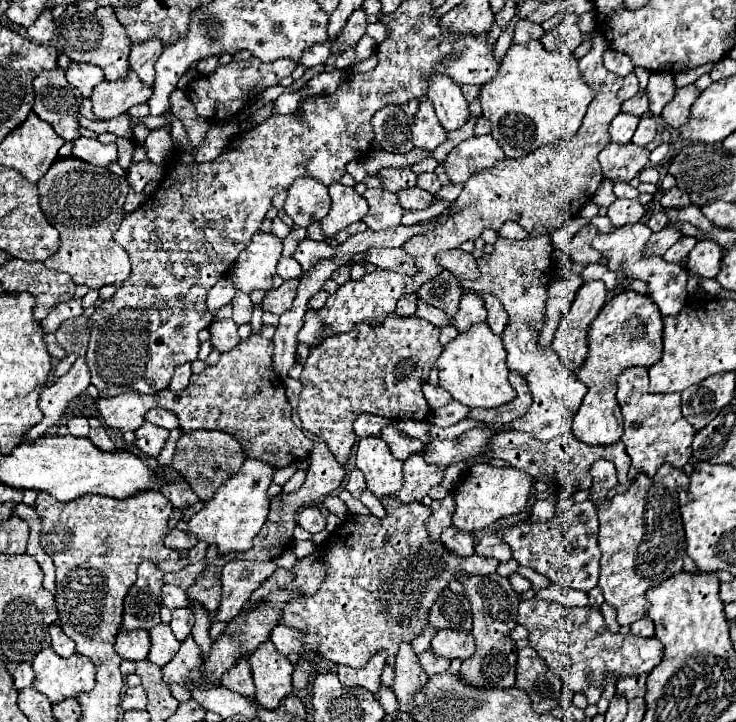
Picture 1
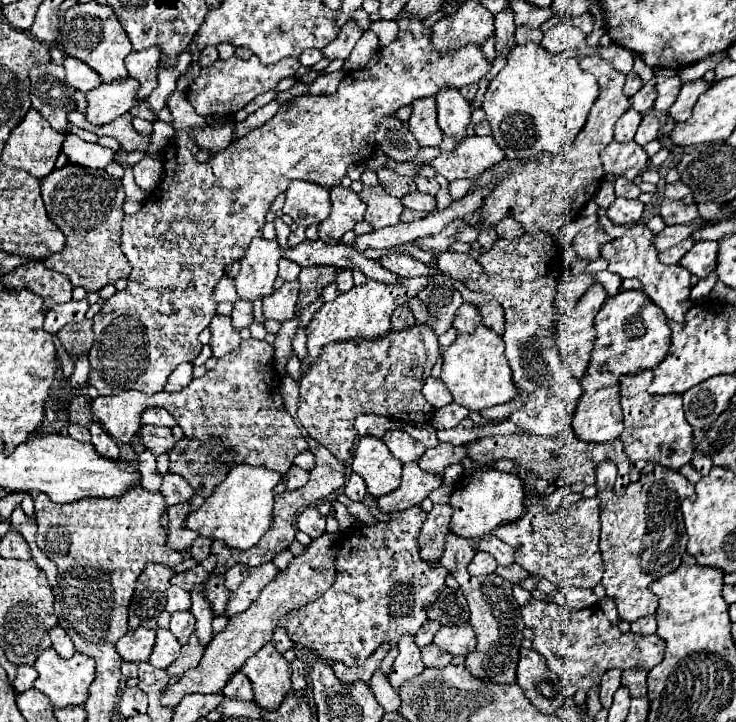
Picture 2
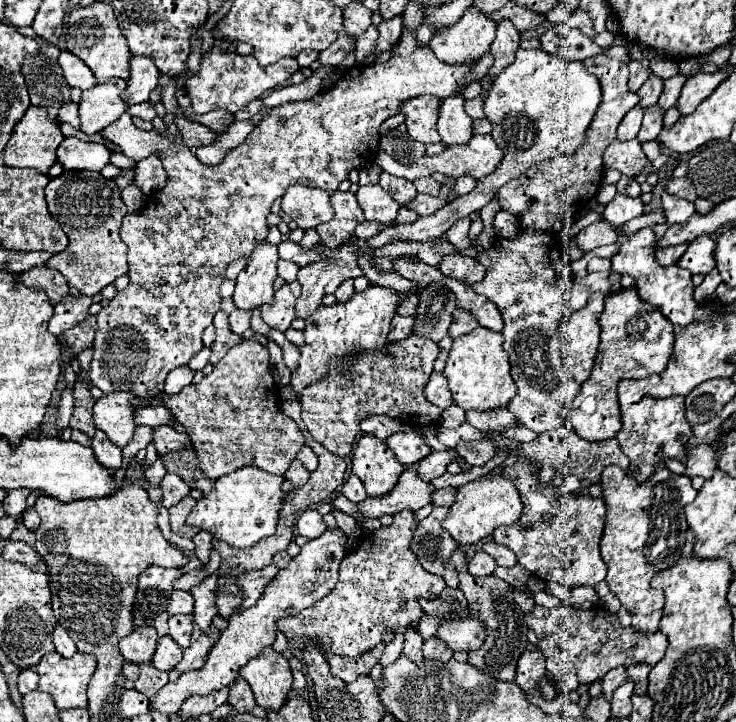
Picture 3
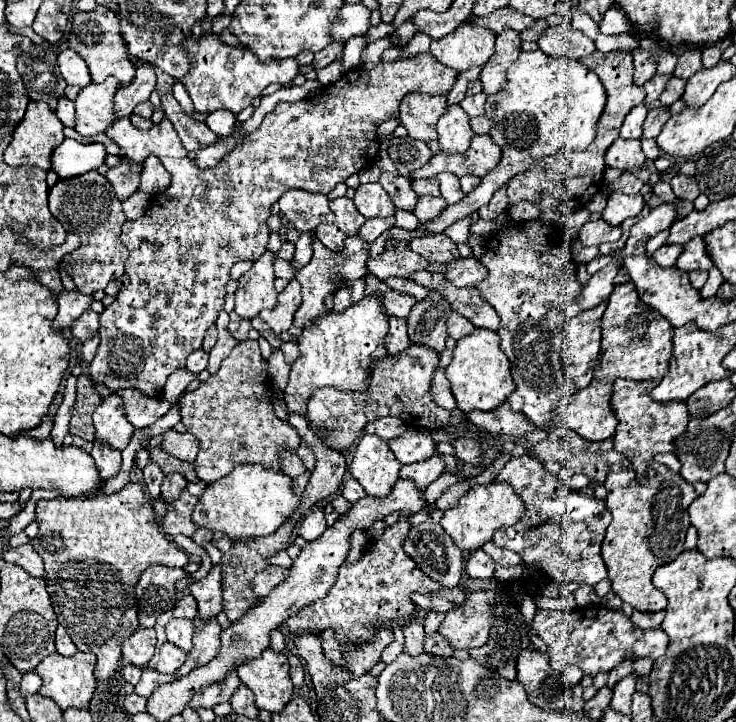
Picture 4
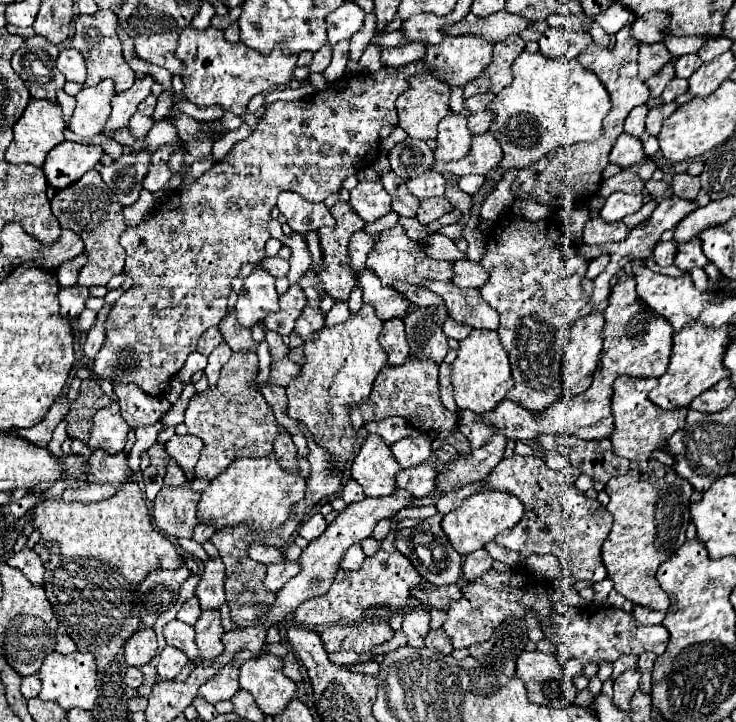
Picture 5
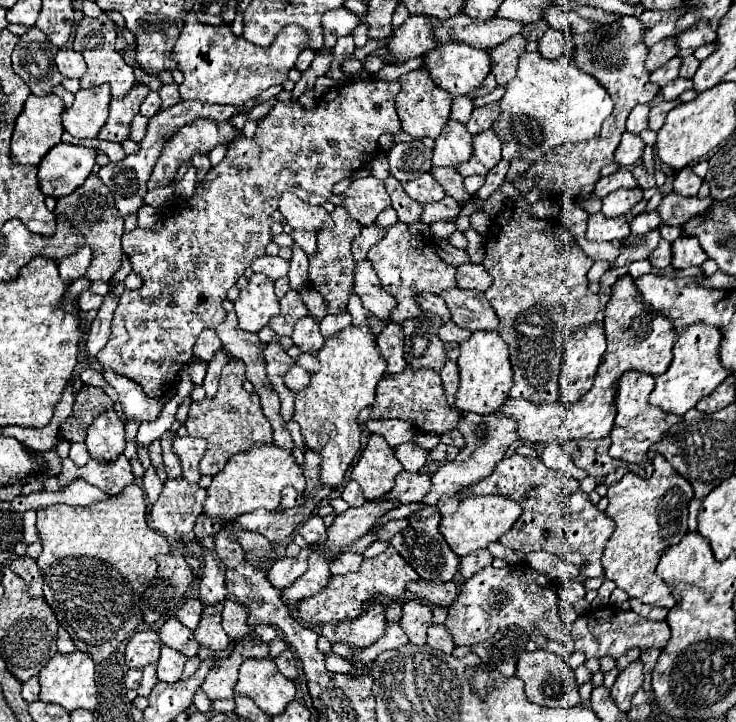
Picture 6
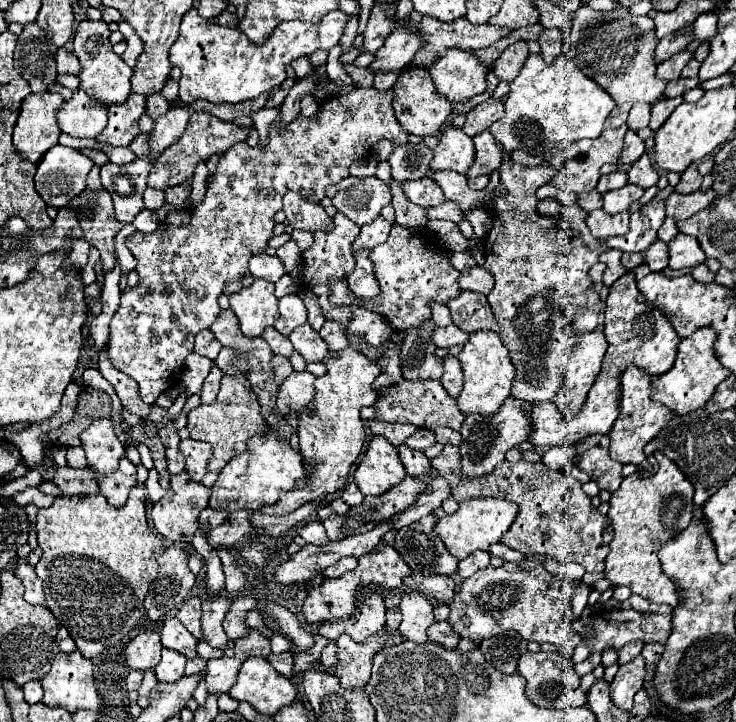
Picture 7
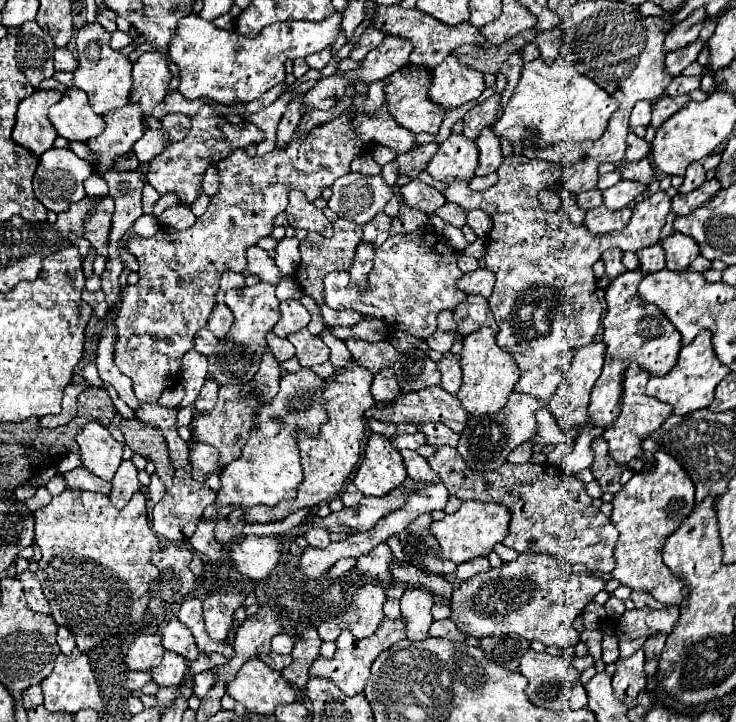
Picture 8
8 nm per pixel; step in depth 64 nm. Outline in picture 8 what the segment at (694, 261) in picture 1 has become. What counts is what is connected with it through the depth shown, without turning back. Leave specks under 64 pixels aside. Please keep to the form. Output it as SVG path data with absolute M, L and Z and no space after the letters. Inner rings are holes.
M674 232L674 236L662 240L662 246L666 250L666 268L668 270L686 270L698 256L700 248L696 240L690 236L684 236L680 232Z

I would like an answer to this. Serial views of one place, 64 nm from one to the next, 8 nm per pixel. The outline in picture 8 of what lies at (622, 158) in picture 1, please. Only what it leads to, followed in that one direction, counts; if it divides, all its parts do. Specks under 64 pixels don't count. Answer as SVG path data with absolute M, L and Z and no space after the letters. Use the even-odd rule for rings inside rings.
M634 132L628 134L628 148L626 148L626 162L638 162L642 160L648 152L650 152L650 146L644 142L644 138L638 138Z

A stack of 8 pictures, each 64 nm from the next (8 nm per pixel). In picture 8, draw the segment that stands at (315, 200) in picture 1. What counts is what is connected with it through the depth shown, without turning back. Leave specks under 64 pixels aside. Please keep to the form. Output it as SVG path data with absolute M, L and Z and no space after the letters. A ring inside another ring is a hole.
M292 190L288 196L288 208L286 216L292 228L304 228L304 230L316 230L322 236L332 236L332 224L324 216L320 208L316 208L312 202L306 200L306 196L300 190Z

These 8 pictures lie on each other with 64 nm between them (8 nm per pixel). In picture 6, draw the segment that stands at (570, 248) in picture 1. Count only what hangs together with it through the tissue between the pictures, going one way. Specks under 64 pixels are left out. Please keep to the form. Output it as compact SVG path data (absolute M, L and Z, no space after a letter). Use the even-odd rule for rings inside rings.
M592 214L588 218L588 230L586 230L586 238L590 242L612 242L612 240L626 240L630 236L630 226L626 224L626 220L620 216L616 220L608 220L606 216Z

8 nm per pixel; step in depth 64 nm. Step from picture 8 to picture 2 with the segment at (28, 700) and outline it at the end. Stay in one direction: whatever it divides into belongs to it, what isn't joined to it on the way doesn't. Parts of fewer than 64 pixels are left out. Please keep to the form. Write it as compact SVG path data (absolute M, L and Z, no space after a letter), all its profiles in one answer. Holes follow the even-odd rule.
M24 664L24 666L18 666L18 674L16 674L16 678L14 678L12 684L14 684L16 692L24 692L24 690L32 688L34 680L36 680L36 670L32 666Z

